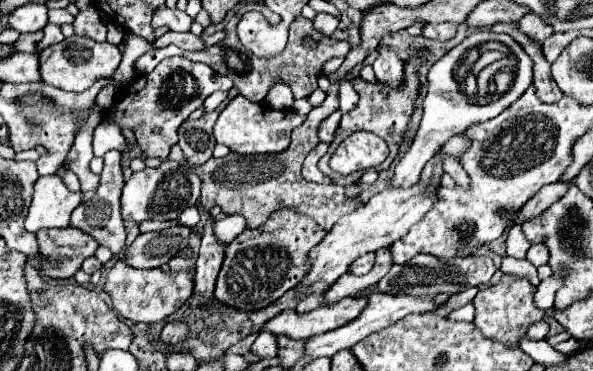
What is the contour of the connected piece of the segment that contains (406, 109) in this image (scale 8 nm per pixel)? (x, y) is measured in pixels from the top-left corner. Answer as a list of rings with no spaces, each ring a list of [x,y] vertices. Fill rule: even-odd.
[[[428,47],[416,49],[416,51],[408,57],[408,61],[406,61],[406,65],[404,65],[404,81],[402,81],[398,87],[394,87],[394,89],[390,87],[390,89],[386,91],[386,95],[384,95],[384,83],[382,83],[382,81],[368,83],[368,81],[364,81],[362,77],[356,77],[356,79],[350,81],[352,87],[356,89],[356,93],[360,95],[360,101],[358,101],[358,105],[356,105],[352,111],[348,111],[348,113],[342,115],[340,127],[338,127],[338,131],[336,131],[336,135],[334,135],[334,141],[332,141],[330,147],[328,147],[328,153],[318,161],[318,167],[320,167],[332,181],[346,185],[346,183],[344,183],[344,177],[332,175],[332,169],[328,167],[328,159],[330,159],[330,155],[336,151],[336,147],[342,143],[342,139],[346,139],[350,133],[360,131],[360,129],[372,131],[372,133],[380,135],[382,139],[386,139],[386,143],[388,143],[388,147],[390,147],[390,155],[388,155],[388,159],[386,159],[382,165],[376,167],[376,171],[380,173],[380,171],[386,171],[386,169],[390,167],[390,163],[392,163],[392,161],[396,159],[396,155],[398,155],[398,147],[400,147],[400,143],[404,141],[404,133],[406,133],[408,123],[410,123],[410,119],[412,119],[412,115],[414,115],[414,109],[416,109],[414,103],[416,103],[416,99],[418,99],[418,89],[420,89],[418,69],[426,63],[426,57],[428,57],[430,53],[432,53],[432,51],[430,51]]]

